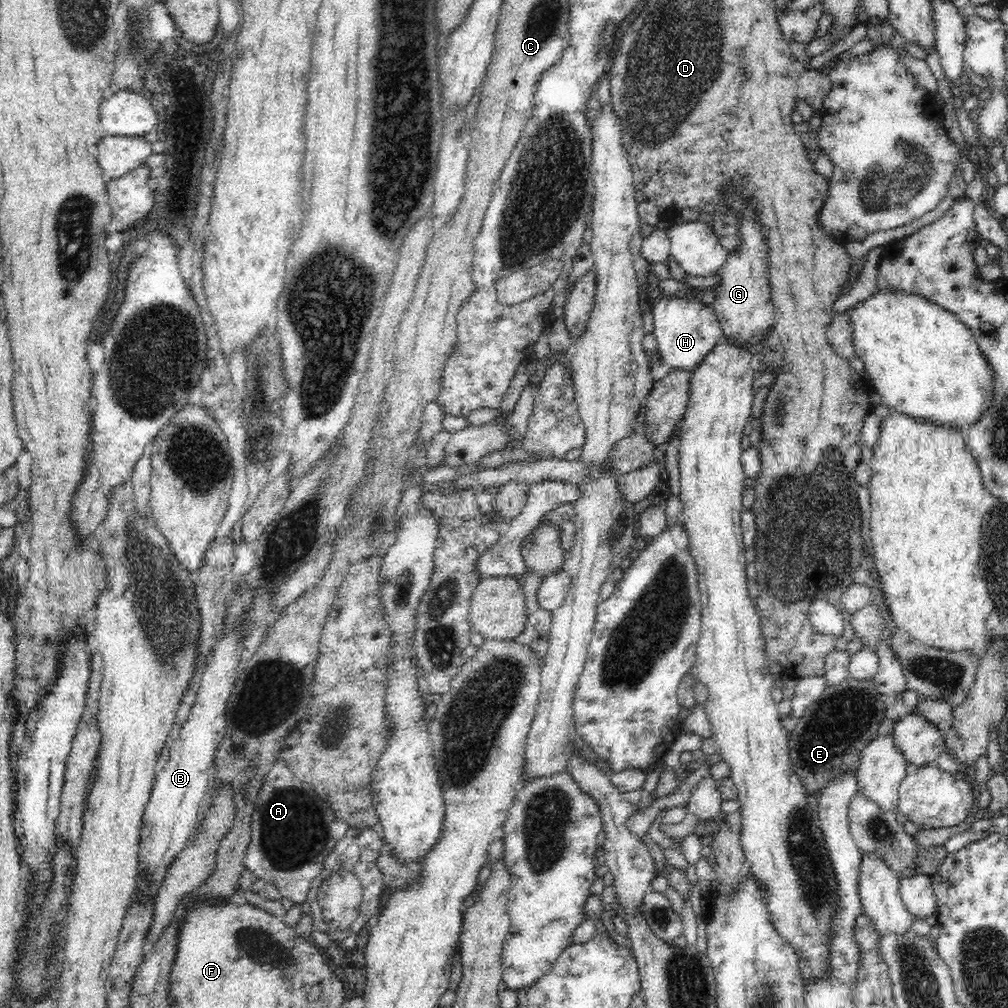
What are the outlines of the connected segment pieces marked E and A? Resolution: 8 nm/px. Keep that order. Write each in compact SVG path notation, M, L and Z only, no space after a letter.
M848 677L836 686L828 686L822 696L814 701L799 718L796 728L789 734L788 748L792 770L798 775L808 795L816 797L832 780L847 773L856 774L862 750L878 736L878 728L886 714L887 696L880 694L873 679L854 680Z
M280 758L274 761L272 770L266 774L264 784L258 789L256 808L251 818L251 840L245 856L245 868L251 870L259 880L274 884L287 904L302 904L307 900L312 880L323 869L325 858L348 830L348 823L337 818L328 802L310 784L301 782L294 776L286 761Z

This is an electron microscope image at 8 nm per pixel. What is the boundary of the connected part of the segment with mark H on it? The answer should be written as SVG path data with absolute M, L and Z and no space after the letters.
M678 294L669 295L660 300L660 302L656 302L653 314L653 334L656 335L657 342L656 353L661 355L663 364L668 365L670 370L676 370L678 368L679 370L686 370L692 374L696 370L696 366L700 366L700 362L704 362L704 358L712 352L712 348L723 337L723 331L715 313L715 308L713 306L705 306L697 298L678 297Z

